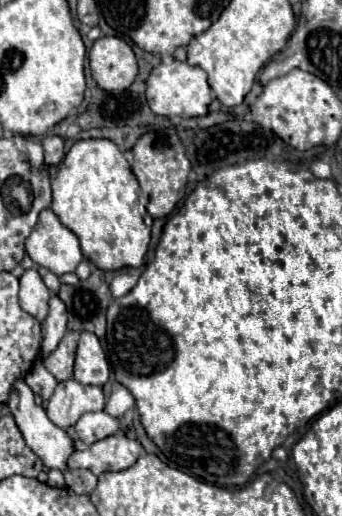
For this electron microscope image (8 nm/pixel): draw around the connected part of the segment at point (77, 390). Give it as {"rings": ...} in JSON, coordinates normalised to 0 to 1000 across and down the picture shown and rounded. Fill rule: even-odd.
{"rings":[[[219,736],[173,740],[137,783],[137,806],[173,829],[219,826],[249,798],[301,795],[307,767],[295,748],[243,748]]]}

